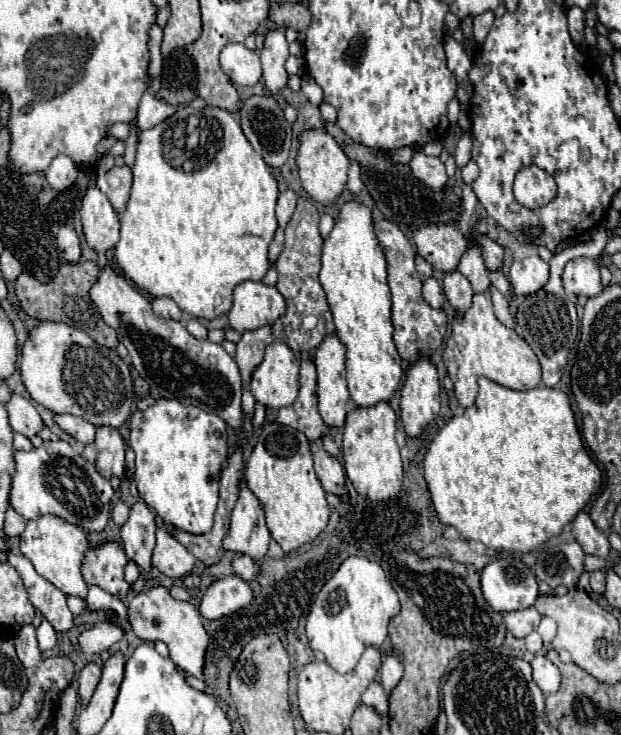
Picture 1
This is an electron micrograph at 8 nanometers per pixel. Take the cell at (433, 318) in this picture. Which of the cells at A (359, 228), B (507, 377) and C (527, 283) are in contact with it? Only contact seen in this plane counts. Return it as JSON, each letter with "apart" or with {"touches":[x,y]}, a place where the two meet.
{"A":{"touches":[389,292]},"B":{"touches":[446,336]},"C":"apart"}

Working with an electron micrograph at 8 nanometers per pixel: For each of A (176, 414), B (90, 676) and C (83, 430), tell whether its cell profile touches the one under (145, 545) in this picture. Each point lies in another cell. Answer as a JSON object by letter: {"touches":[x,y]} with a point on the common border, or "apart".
{"A":{"touches":[149,507]},"B":"apart","C":"apart"}

